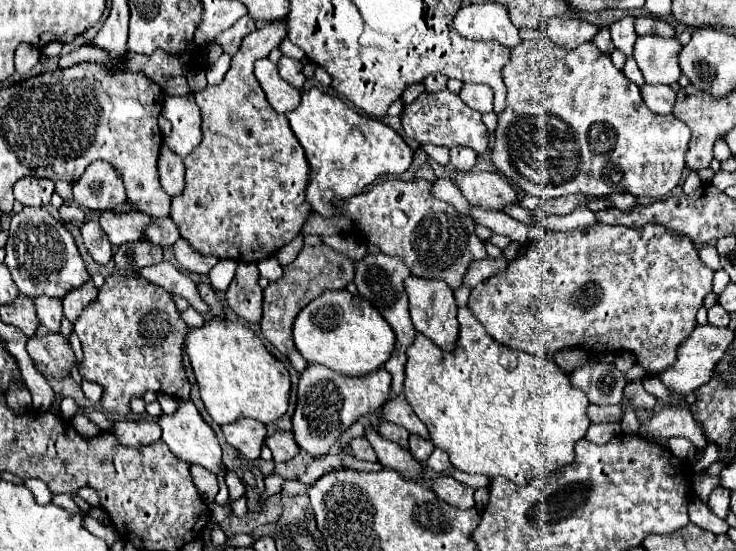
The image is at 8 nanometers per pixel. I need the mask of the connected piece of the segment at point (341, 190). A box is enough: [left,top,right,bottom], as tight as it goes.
[288,87,412,217]

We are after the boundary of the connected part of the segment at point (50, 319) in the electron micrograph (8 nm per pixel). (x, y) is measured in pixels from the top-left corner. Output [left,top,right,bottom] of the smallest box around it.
[34,297,62,331]

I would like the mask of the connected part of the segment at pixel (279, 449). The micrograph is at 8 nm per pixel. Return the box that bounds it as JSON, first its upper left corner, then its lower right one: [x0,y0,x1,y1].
[266,433,294,463]

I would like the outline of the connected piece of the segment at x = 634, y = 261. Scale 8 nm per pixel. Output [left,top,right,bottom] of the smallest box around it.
[468,225,714,375]

